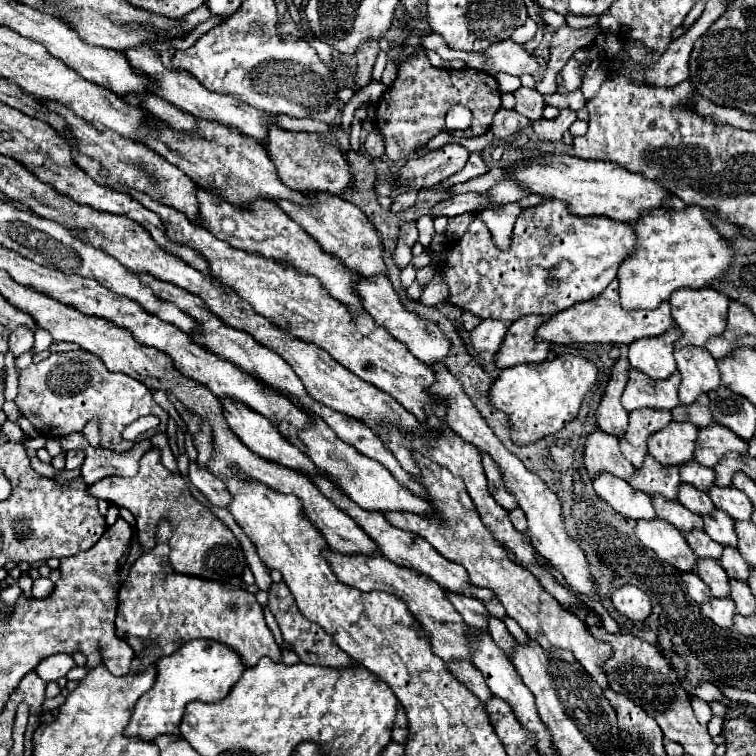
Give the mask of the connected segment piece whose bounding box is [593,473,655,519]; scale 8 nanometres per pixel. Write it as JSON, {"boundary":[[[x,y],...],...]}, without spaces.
{"boundary":[[[603,473],[595,475],[593,487],[601,499],[605,499],[617,513],[629,519],[655,519],[651,497],[633,489],[627,481]]]}

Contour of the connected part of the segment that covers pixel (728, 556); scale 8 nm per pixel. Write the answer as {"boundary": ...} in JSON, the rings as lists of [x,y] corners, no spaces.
{"boundary":[[[725,547],[719,563],[721,563],[721,567],[727,571],[727,575],[731,579],[747,581],[747,577],[749,577],[749,565],[745,563],[745,559],[741,557],[741,553],[735,547]]]}

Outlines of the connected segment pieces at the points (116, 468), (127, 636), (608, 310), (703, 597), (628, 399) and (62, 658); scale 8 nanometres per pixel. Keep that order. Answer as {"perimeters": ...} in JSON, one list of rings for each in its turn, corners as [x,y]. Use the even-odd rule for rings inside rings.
{"perimeters":[[[[73,433],[61,439],[61,445],[77,445],[83,447],[87,457],[85,463],[81,467],[81,475],[85,479],[87,485],[103,479],[103,477],[111,477],[111,475],[119,475],[119,477],[131,477],[137,473],[139,469],[139,459],[143,457],[145,451],[149,451],[153,445],[151,441],[137,441],[131,451],[127,453],[115,453],[115,451],[105,451],[101,447],[91,447],[87,445],[87,441],[83,439],[81,433]]],[[[161,521],[157,529],[157,545],[153,551],[141,555],[119,591],[117,605],[117,635],[125,639],[135,657],[141,657],[141,669],[157,663],[157,659],[171,655],[191,639],[219,641],[241,657],[245,667],[255,667],[261,657],[281,661],[281,647],[275,643],[265,625],[263,609],[255,595],[245,589],[229,589],[217,581],[179,575],[169,565],[167,539],[171,537],[169,523]]],[[[613,281],[601,295],[587,303],[575,303],[569,307],[569,311],[561,311],[545,319],[541,327],[537,329],[537,341],[547,343],[559,343],[559,345],[573,345],[573,343],[633,343],[641,337],[657,337],[673,327],[671,307],[669,303],[661,303],[657,309],[635,309],[625,311],[619,305],[619,293],[617,293],[617,281]]],[[[687,571],[687,573],[681,573],[681,579],[683,579],[683,583],[687,585],[687,591],[689,591],[689,595],[693,597],[693,601],[695,603],[705,603],[705,601],[709,601],[709,597],[711,597],[711,591],[709,591],[709,587],[693,573],[693,571]]],[[[629,369],[629,381],[621,395],[621,403],[627,411],[635,411],[641,407],[651,409],[673,409],[679,405],[677,387],[681,381],[681,373],[675,371],[669,379],[649,379],[645,373],[637,369]]],[[[59,653],[59,655],[53,655],[53,657],[43,659],[43,661],[35,667],[35,673],[37,673],[43,681],[57,681],[57,679],[65,677],[73,667],[75,667],[73,657],[71,657],[71,655],[65,655],[65,653]]]]}

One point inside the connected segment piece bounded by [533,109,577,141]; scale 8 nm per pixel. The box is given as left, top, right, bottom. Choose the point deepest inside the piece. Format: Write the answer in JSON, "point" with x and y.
{"point":[546,130]}

